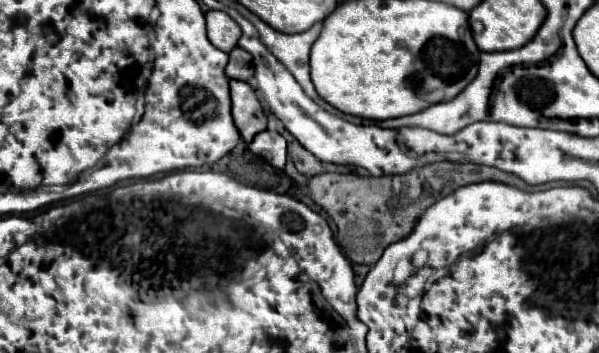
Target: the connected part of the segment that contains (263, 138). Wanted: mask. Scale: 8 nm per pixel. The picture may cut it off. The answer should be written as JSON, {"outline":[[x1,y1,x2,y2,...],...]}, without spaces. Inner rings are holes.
{"outline":[[270,130,260,132,252,140,250,150,254,154,266,158,276,168,284,168,284,164,286,164,286,140,278,132,270,132]]}

